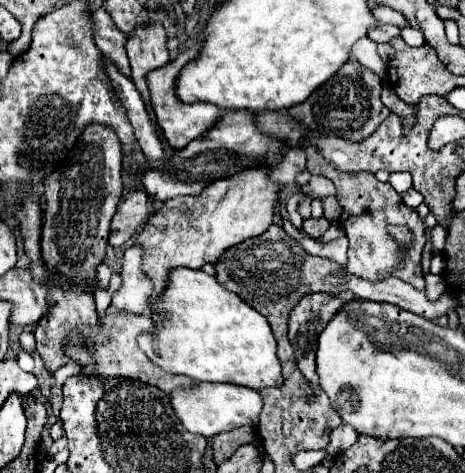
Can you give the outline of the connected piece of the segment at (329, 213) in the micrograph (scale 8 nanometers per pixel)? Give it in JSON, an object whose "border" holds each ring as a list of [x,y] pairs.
{"border":[[[329,196],[329,198],[323,198],[323,206],[325,206],[325,216],[327,220],[339,220],[341,216],[341,208],[337,204],[337,198],[335,196]]]}

